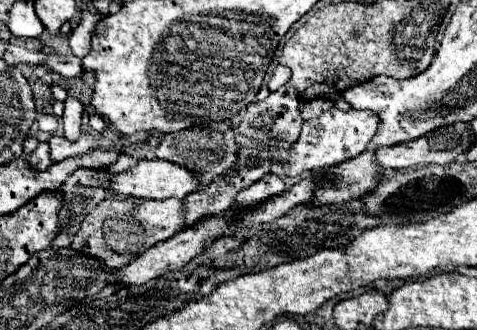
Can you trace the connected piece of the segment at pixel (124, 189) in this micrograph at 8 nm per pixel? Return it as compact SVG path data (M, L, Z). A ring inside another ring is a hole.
M142 160L136 166L112 176L108 190L114 196L122 196L122 198L148 198L148 200L186 198L186 194L198 190L198 180L190 174L190 170L178 164L166 162L166 160Z

